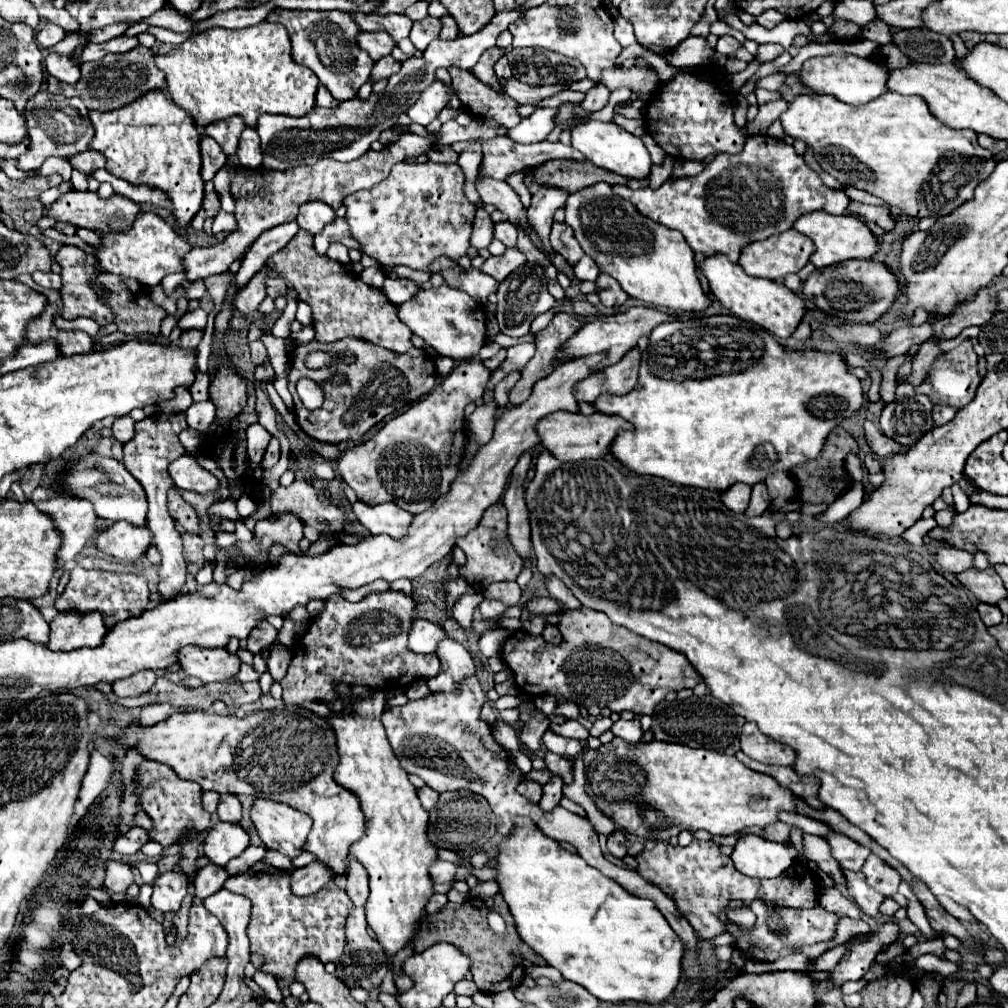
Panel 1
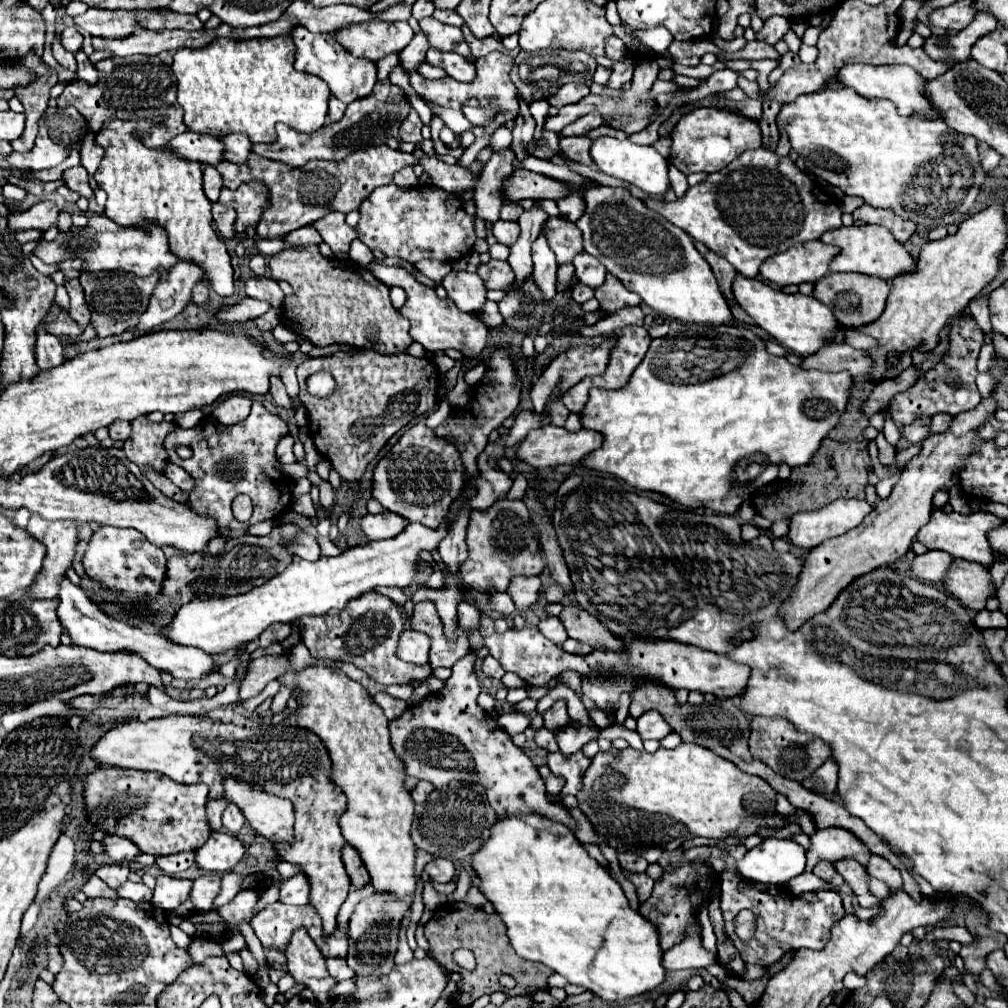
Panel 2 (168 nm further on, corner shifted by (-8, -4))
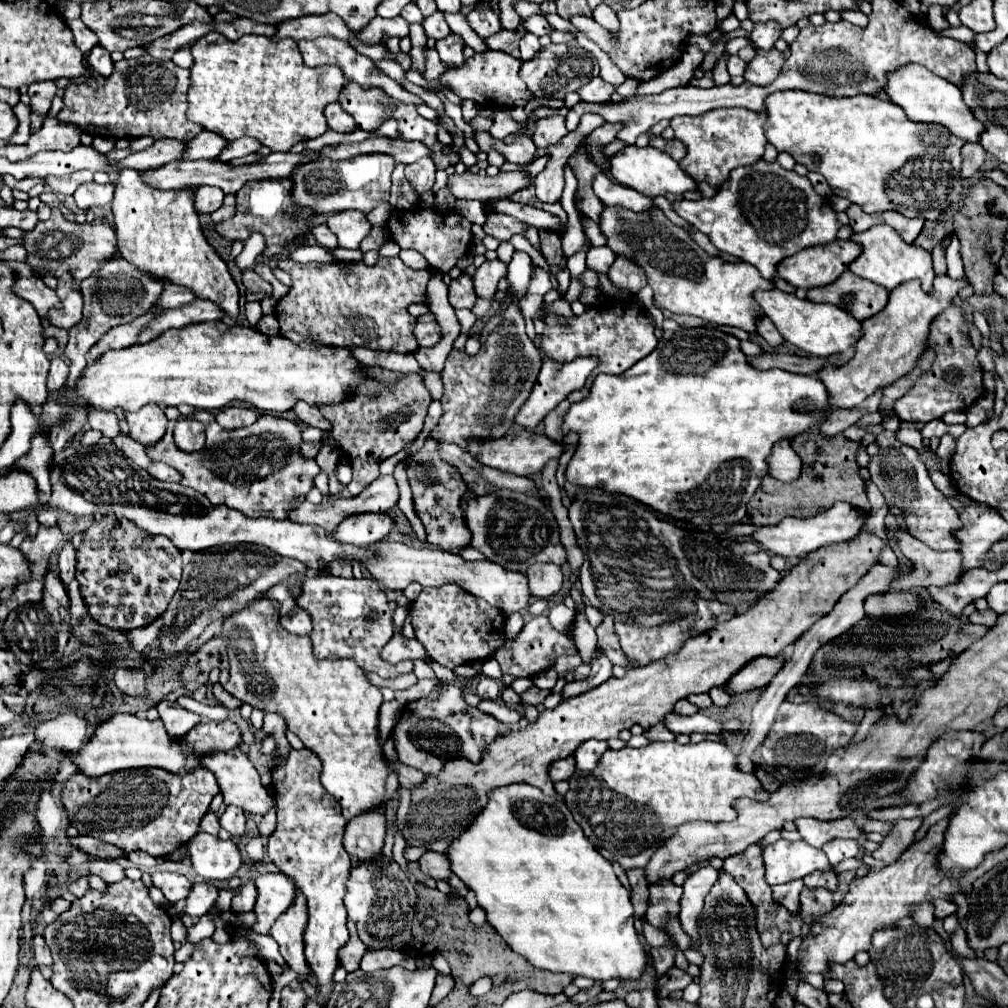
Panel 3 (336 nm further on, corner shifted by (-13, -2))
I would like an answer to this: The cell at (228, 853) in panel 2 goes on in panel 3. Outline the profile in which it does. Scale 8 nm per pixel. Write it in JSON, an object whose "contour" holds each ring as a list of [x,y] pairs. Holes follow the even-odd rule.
{"contour":[[[197,833],[189,841],[189,859],[197,875],[207,881],[231,879],[241,867],[239,849],[231,839],[221,841],[205,833]]]}

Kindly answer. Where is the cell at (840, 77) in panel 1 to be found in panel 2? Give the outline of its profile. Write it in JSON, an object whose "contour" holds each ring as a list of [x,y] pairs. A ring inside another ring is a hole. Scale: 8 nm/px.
{"contour":[[[848,63],[836,73],[836,79],[844,87],[852,87],[864,99],[888,99],[888,101],[892,101],[898,107],[900,115],[922,113],[922,115],[930,115],[934,119],[938,117],[922,93],[924,79],[908,65],[878,65],[876,67],[876,65],[864,65],[864,63]]]}

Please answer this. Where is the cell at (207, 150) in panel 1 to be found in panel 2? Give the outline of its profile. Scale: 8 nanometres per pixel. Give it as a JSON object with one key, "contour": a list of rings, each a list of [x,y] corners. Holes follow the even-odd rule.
{"contour":[[[206,165],[206,167],[204,167],[204,193],[208,195],[208,199],[210,199],[212,203],[218,201],[220,189],[222,189],[222,175],[218,173],[216,167]]]}

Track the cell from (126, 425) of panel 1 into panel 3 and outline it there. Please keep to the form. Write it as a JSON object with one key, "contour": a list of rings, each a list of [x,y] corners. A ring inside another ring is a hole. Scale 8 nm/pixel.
{"contour":[[[89,409],[89,425],[91,429],[97,429],[103,433],[103,437],[113,439],[119,433],[119,423],[115,413],[111,411],[99,411],[99,409]]]}

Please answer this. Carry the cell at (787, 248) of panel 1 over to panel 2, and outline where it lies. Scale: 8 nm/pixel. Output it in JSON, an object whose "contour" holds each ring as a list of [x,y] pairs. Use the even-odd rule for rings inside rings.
{"contour":[[[808,241],[792,245],[784,253],[776,253],[768,257],[760,265],[760,275],[776,283],[778,287],[790,283],[804,283],[804,281],[818,281],[828,273],[828,263],[838,253],[836,247],[826,245],[822,241]]]}

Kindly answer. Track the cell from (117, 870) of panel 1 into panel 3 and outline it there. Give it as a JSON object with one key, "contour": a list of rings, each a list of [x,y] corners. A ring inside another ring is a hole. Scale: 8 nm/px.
{"contour":[[[89,861],[89,871],[99,875],[105,883],[117,883],[125,877],[125,871],[117,861]]]}

